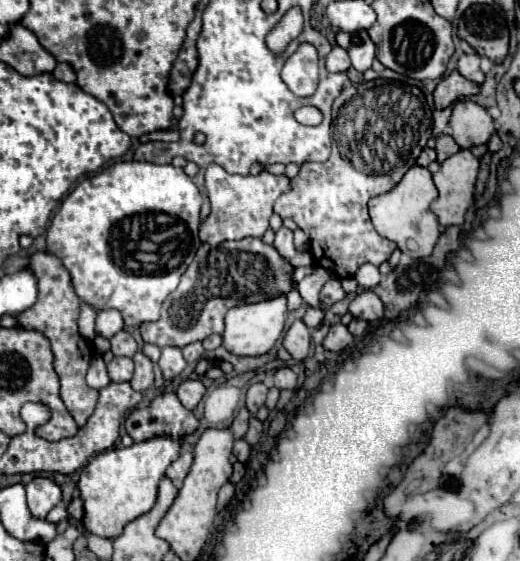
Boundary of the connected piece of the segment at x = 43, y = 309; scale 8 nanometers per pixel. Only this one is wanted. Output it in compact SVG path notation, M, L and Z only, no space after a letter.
M36 251L28 259L28 269L34 273L34 277L38 281L38 301L30 309L16 315L18 325L28 331L38 331L50 341L52 353L54 353L54 369L60 377L60 397L62 397L68 413L74 417L76 425L84 427L88 417L96 409L98 391L88 387L88 383L86 383L86 373L88 373L94 353L92 353L92 343L84 341L82 335L78 333L80 299L72 291L70 275L68 275L68 271L64 271L64 267L60 265L60 259L56 259L56 255L52 255L48 251Z

